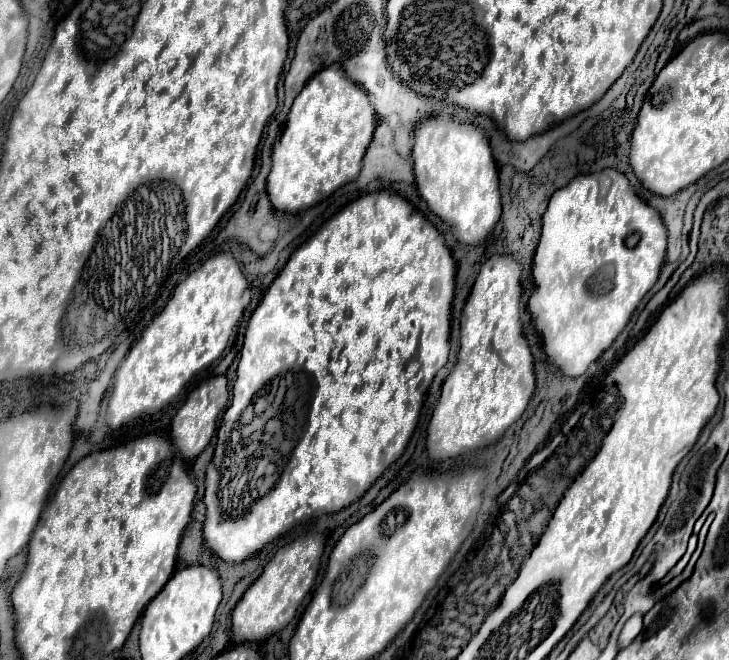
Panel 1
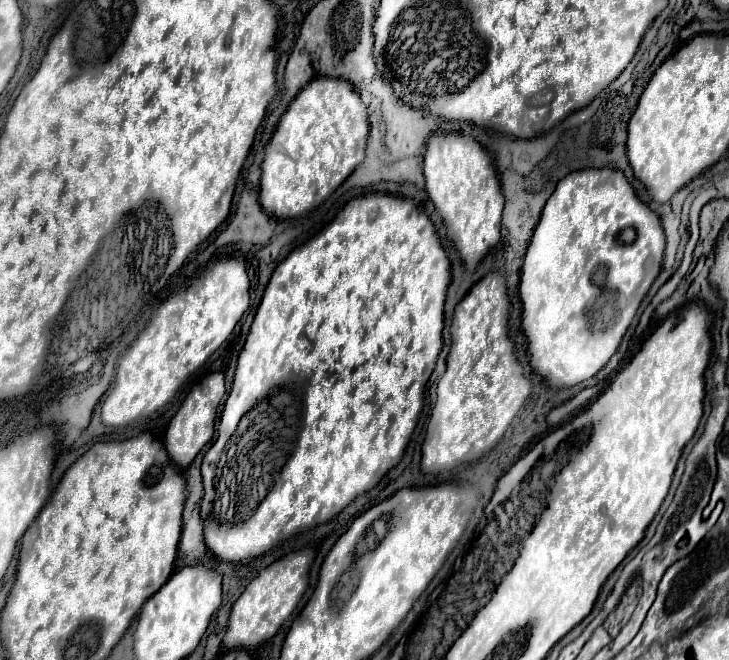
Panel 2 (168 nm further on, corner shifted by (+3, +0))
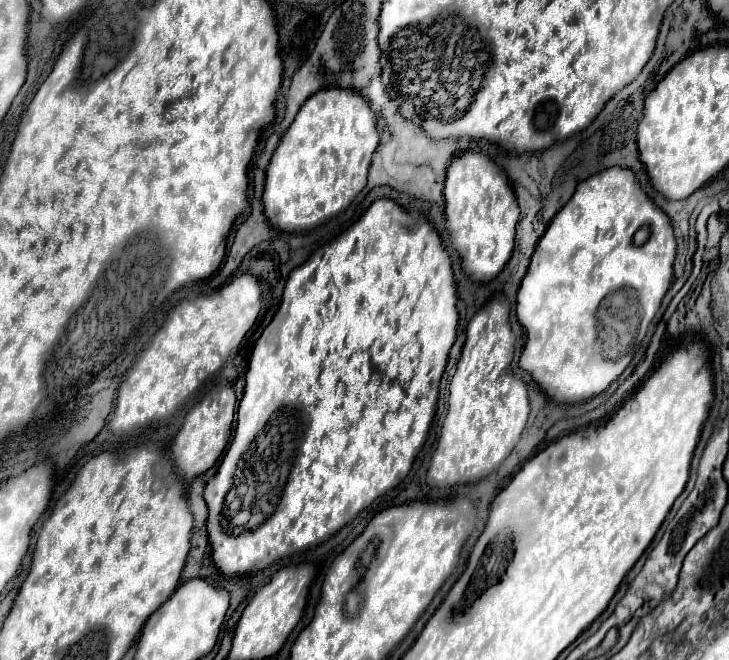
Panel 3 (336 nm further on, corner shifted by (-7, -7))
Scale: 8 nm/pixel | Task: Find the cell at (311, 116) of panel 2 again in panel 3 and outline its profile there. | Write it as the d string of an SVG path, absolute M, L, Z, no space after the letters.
M322 89L314 93L298 111L296 119L280 139L268 169L266 169L266 185L264 185L264 215L270 225L282 231L304 231L304 227L314 229L326 219L344 211L356 195L366 187L368 167L372 161L372 153L378 147L376 133L376 115L370 109L368 101L352 89Z

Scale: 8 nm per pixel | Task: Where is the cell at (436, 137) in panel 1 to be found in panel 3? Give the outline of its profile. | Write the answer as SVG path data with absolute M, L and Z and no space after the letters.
M466 151L452 159L446 185L446 227L452 247L462 257L464 273L478 283L492 281L508 263L514 249L514 233L520 217L514 189L500 167L486 155Z

